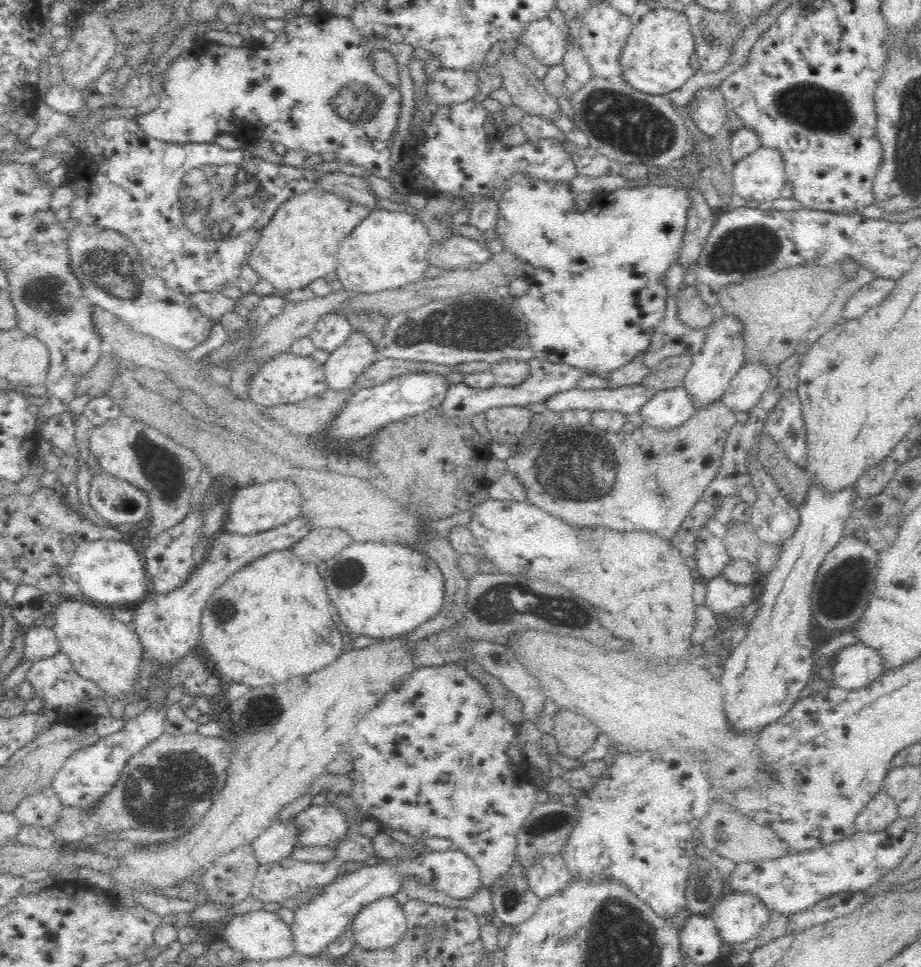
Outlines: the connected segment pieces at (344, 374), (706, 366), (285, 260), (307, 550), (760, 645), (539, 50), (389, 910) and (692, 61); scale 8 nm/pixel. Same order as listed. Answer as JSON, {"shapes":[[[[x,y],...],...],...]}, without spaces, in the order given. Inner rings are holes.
{"shapes":[[[[354,329],[342,346],[327,354],[324,358],[328,358],[325,375],[329,389],[334,391],[355,390],[358,375],[376,361],[375,346],[365,331]]],[[[722,316],[706,330],[706,342],[692,355],[692,364],[682,386],[692,397],[696,410],[720,399],[728,384],[744,365],[744,332],[742,324],[734,316]]],[[[320,188],[288,198],[263,227],[258,245],[250,255],[250,266],[260,279],[270,282],[274,293],[281,297],[292,290],[304,288],[308,282],[336,270],[336,256],[342,240],[373,211]]],[[[322,526],[314,528],[303,539],[295,542],[290,550],[300,560],[318,564],[322,568],[324,564],[320,564],[320,562],[334,558],[350,544],[352,544],[352,538],[344,530],[332,526]]],[[[811,484],[804,502],[798,508],[794,508],[799,521],[798,528],[791,537],[785,538],[776,566],[766,575],[766,582],[758,586],[759,606],[756,616],[747,624],[746,638],[732,650],[731,656],[726,660],[726,666],[722,668],[726,714],[731,728],[736,733],[762,731],[766,726],[782,718],[795,705],[798,694],[813,680],[812,675],[817,661],[814,658],[814,643],[811,639],[811,633],[815,628],[811,608],[813,590],[824,558],[845,535],[844,524],[856,508],[856,498],[854,486],[830,493],[820,485]]],[[[548,17],[532,21],[519,40],[542,64],[549,67],[562,65],[568,37]]],[[[386,896],[364,903],[354,916],[351,929],[356,942],[366,951],[396,944],[407,931],[401,896]]],[[[662,2],[653,3],[647,9],[641,11],[638,16],[638,22],[631,28],[626,46],[623,48],[620,64],[622,69],[621,81],[628,83],[632,89],[636,89],[640,92],[646,92],[646,95],[665,95],[672,91],[680,89],[681,86],[691,87],[699,80],[699,62],[697,61],[696,51],[695,51],[695,40],[691,31],[691,24],[689,23],[688,17],[684,14],[681,8],[678,6],[669,6]]]]}

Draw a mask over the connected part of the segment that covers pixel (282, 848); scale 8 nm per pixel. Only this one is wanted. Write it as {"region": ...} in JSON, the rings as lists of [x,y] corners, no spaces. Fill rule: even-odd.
{"region":[[[284,819],[266,828],[266,832],[260,834],[252,842],[251,847],[259,865],[268,865],[289,857],[296,846],[296,840],[298,840],[298,827],[294,819]]]}

